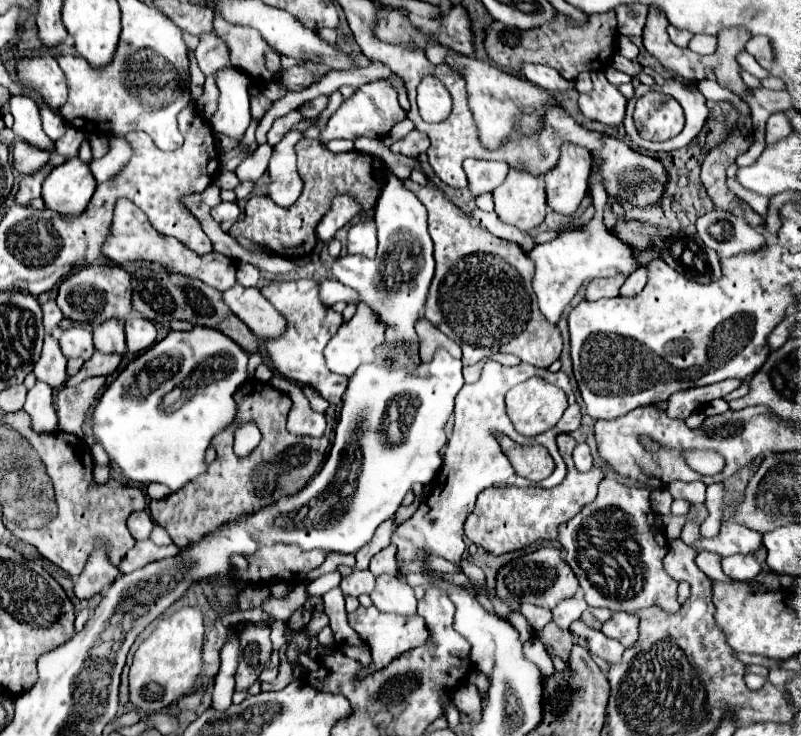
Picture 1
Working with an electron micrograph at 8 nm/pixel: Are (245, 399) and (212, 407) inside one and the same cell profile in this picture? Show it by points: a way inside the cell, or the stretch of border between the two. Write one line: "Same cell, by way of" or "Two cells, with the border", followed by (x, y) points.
Two cells, with the border (211, 445), (212, 438), (227, 425), (230, 425), (234, 419), (236, 403), (233, 401), (233, 395), (250, 378)

